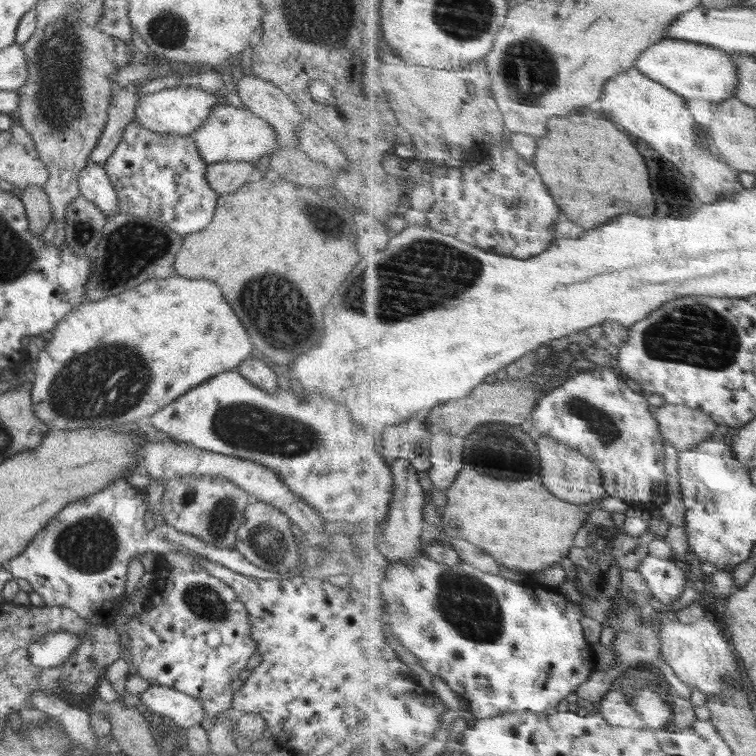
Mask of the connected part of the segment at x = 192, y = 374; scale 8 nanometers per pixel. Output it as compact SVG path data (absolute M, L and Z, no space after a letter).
M178 274L168 278L150 279L138 286L122 292L117 296L110 296L100 301L84 301L69 312L52 331L53 338L47 342L44 350L40 351L37 359L37 367L34 370L35 380L31 383L30 396L32 399L32 411L38 419L48 425L48 428L67 431L82 427L117 427L127 422L134 422L146 416L152 416L174 399L182 396L196 385L216 376L219 372L234 371L246 360L254 355L254 344L240 324L240 318L232 312L230 304L224 300L220 287L211 280L189 279Z

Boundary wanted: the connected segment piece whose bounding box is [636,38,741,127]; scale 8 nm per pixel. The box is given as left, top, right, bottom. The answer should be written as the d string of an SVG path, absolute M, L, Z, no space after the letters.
M666 38L642 55L636 67L688 99L688 108L698 124L709 127L714 115L714 104L737 97L741 77L740 65L735 58L736 54L728 53L722 48Z

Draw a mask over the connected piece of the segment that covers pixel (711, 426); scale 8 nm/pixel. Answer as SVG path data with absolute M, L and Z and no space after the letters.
M666 403L655 411L665 438L678 452L692 450L719 432L712 416L688 405Z

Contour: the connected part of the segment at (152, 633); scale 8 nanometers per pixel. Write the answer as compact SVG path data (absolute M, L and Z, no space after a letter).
M172 552L172 562L170 562L170 566L168 566L168 562L166 562L166 566L164 564L159 564L160 568L164 568L164 588L162 588L162 592L158 592L158 594L152 594L150 596L150 608L144 608L140 613L132 614L132 618L128 620L128 624L126 627L126 632L130 637L130 663L134 664L134 668L136 668L136 672L144 680L148 680L151 685L162 685L168 688L174 688L180 692L188 694L188 696L192 696L192 698L196 698L198 702L200 702L200 706L204 708L204 712L208 715L216 715L218 712L226 712L232 711L232 700L234 700L234 689L230 686L233 682L240 678L240 672L246 669L246 664L248 664L248 660L250 660L250 656L257 651L256 642L250 639L251 630L250 630L250 615L248 615L248 611L246 611L246 607L244 603L238 599L238 595L234 592L231 586L220 581L218 578L214 576L210 576L204 568L200 567L200 564L197 564L195 561L191 560L192 556L186 556L186 554L182 554L181 552Z

